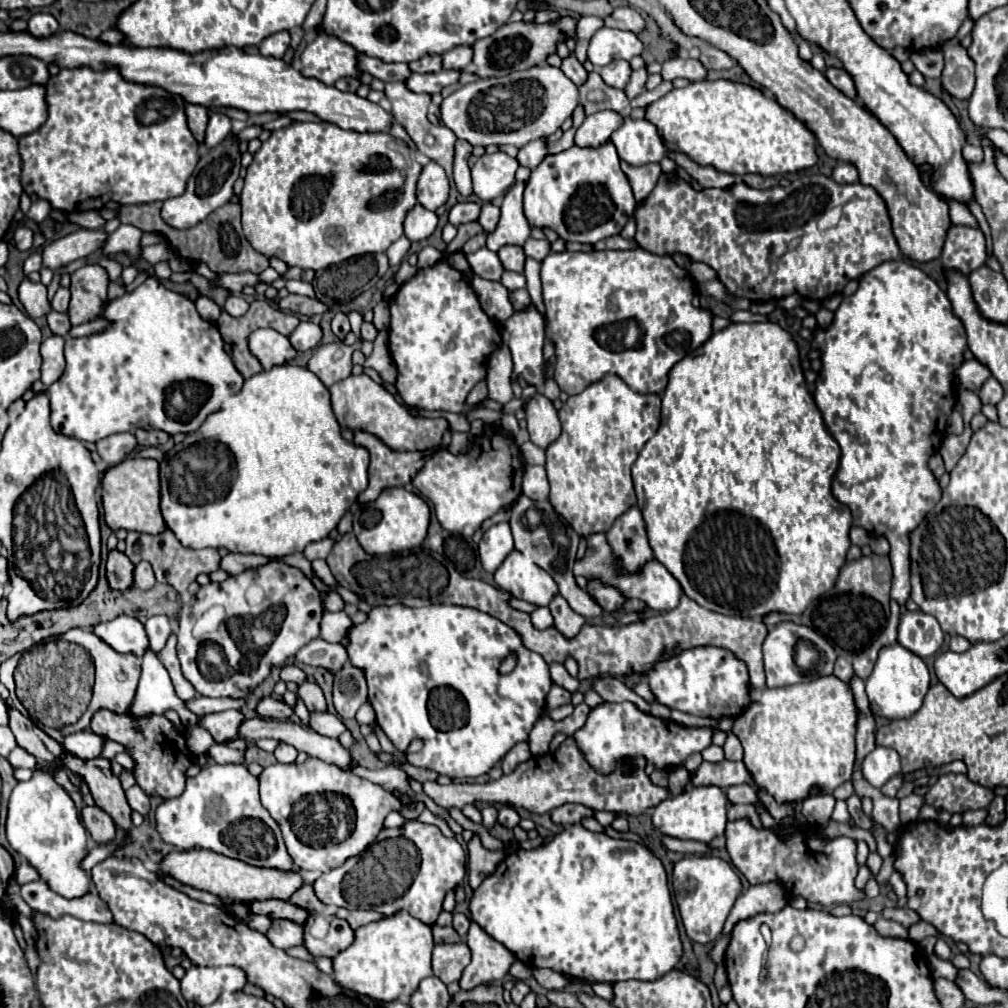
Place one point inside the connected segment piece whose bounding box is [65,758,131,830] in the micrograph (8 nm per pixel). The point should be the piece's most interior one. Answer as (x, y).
(106, 789)

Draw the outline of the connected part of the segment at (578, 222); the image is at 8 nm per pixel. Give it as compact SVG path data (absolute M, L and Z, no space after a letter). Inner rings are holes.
M611 142L599 146L599 148L581 148L571 146L557 154L547 154L537 168L533 168L525 192L523 192L523 214L531 228L551 228L555 230L565 242L589 242L595 244L607 236L619 234L629 216L635 212L637 204L633 198L633 190L629 186L627 176L623 174L619 166L617 150ZM603 196L607 196L613 204L613 212L609 218L591 218L591 200L597 200L597 204L603 204Z

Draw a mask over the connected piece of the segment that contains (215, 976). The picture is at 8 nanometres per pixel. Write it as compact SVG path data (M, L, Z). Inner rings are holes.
M195 966L189 968L181 980L181 992L185 1000L201 1006L213 1004L225 992L237 992L245 986L245 972L237 966Z

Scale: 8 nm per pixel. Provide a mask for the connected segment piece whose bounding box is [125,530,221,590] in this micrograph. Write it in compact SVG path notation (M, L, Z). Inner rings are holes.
M165 530L163 534L143 534L143 532L129 532L127 538L127 550L125 556L137 564L141 560L147 560L153 570L155 570L155 578L157 582L163 584L171 584L175 590L187 590L189 584L199 576L199 574L211 574L215 570L219 570L219 552L209 548L209 550L193 550L193 548L185 548L171 530Z

